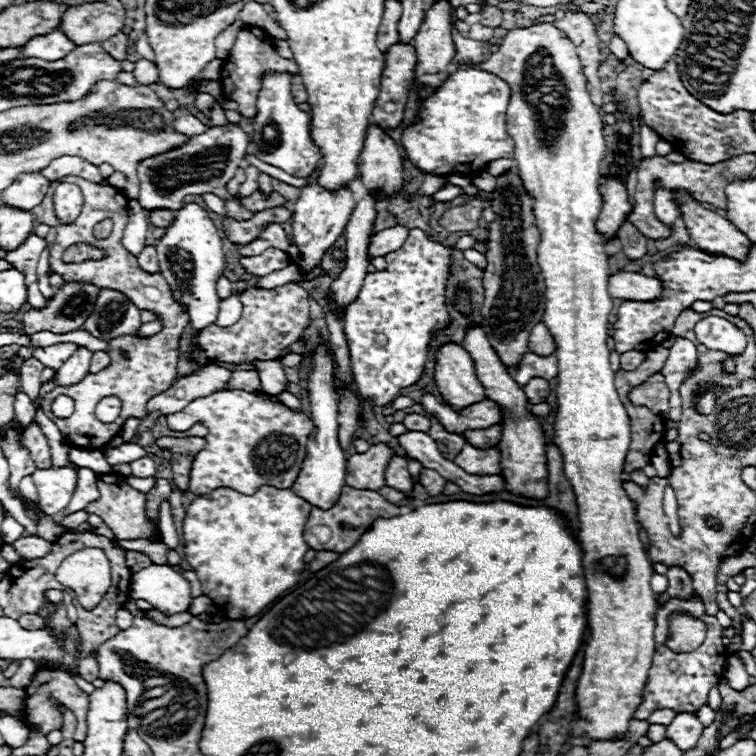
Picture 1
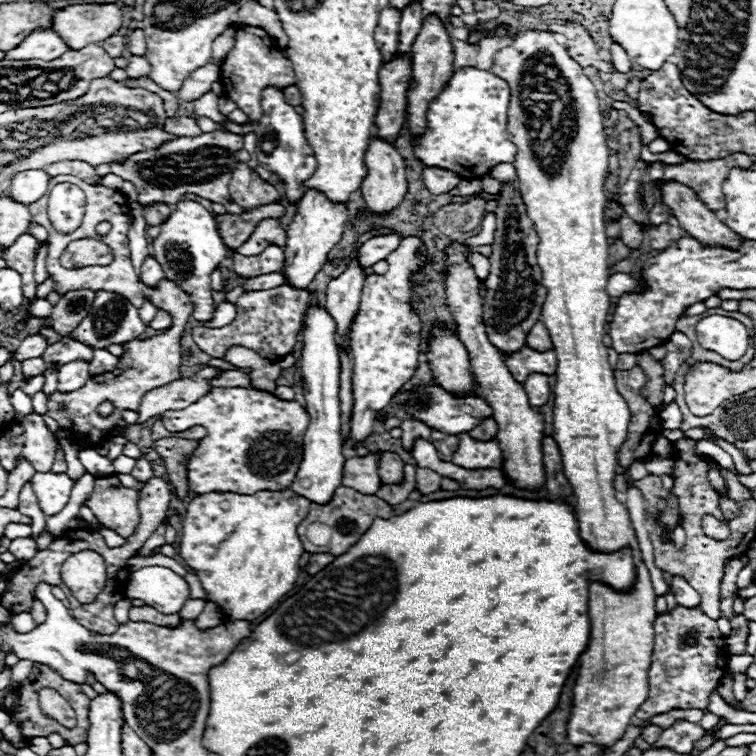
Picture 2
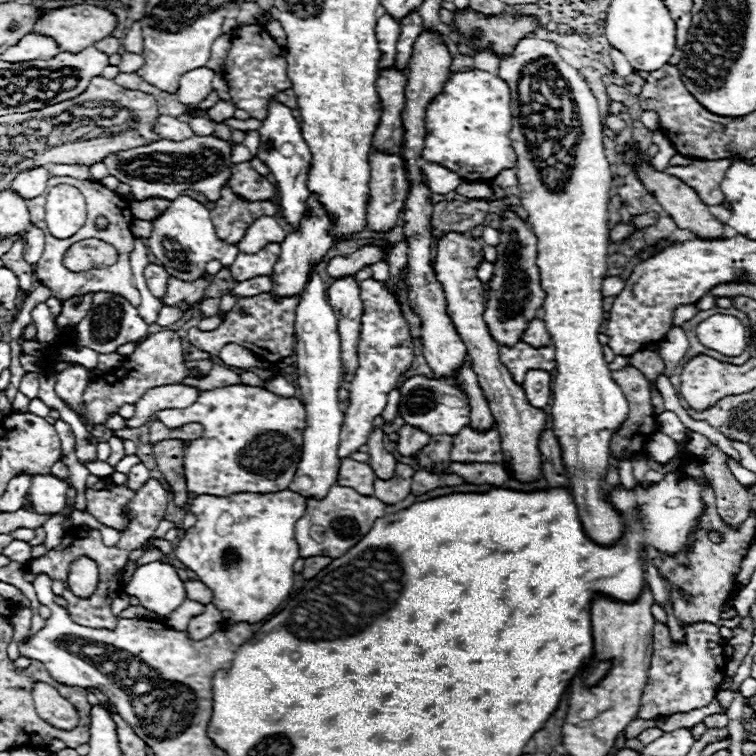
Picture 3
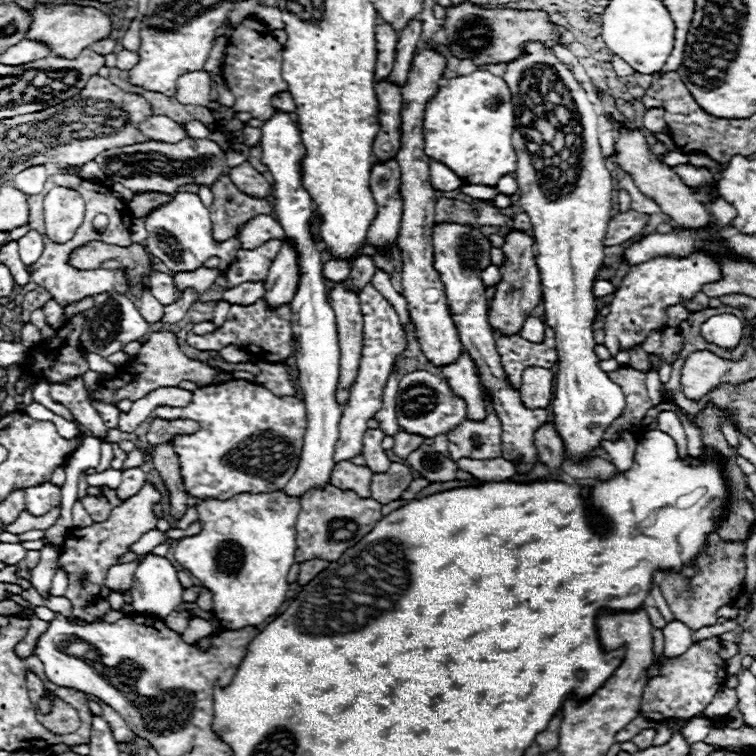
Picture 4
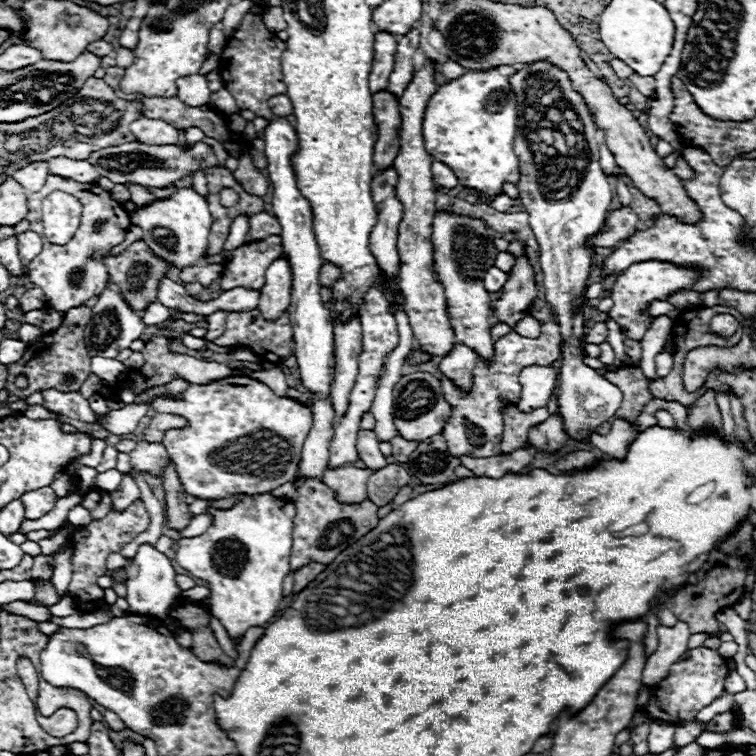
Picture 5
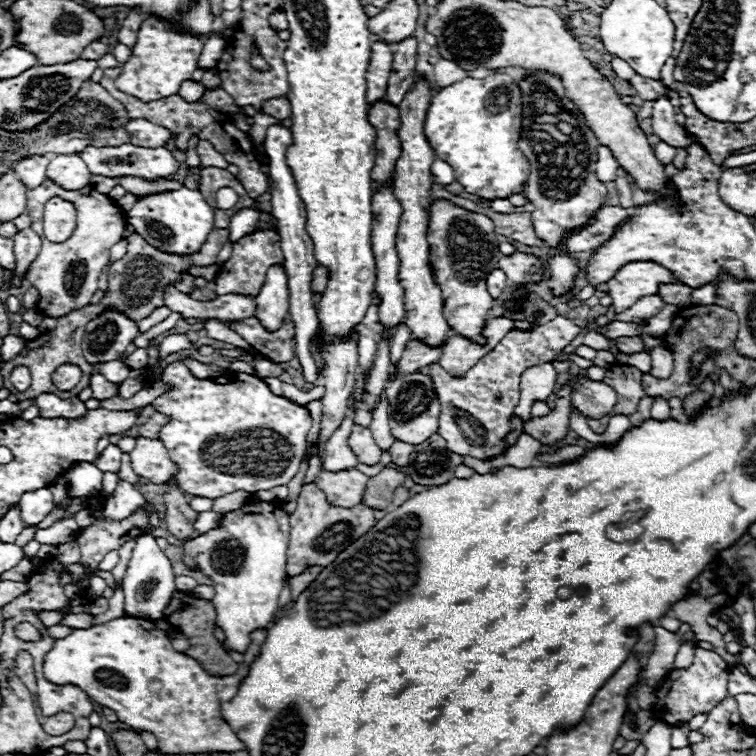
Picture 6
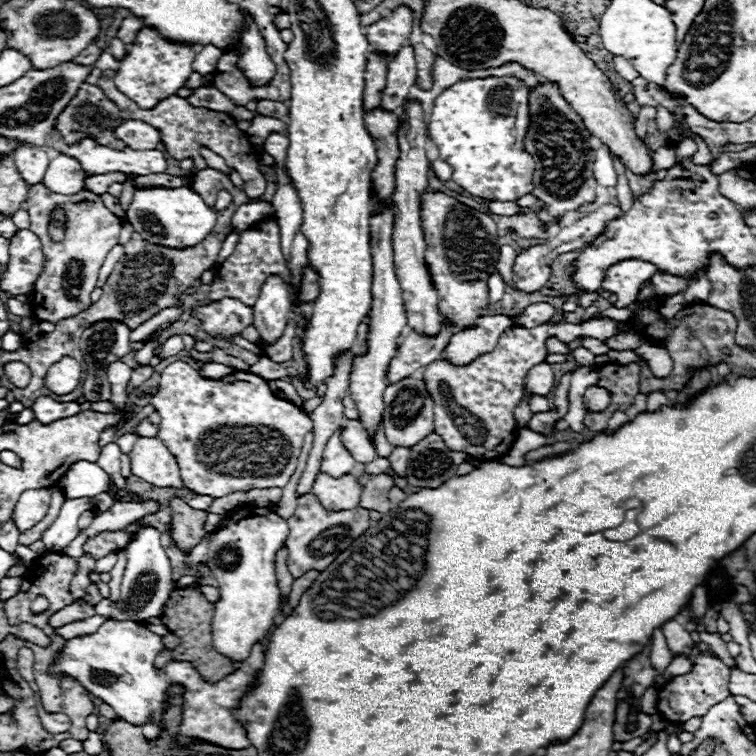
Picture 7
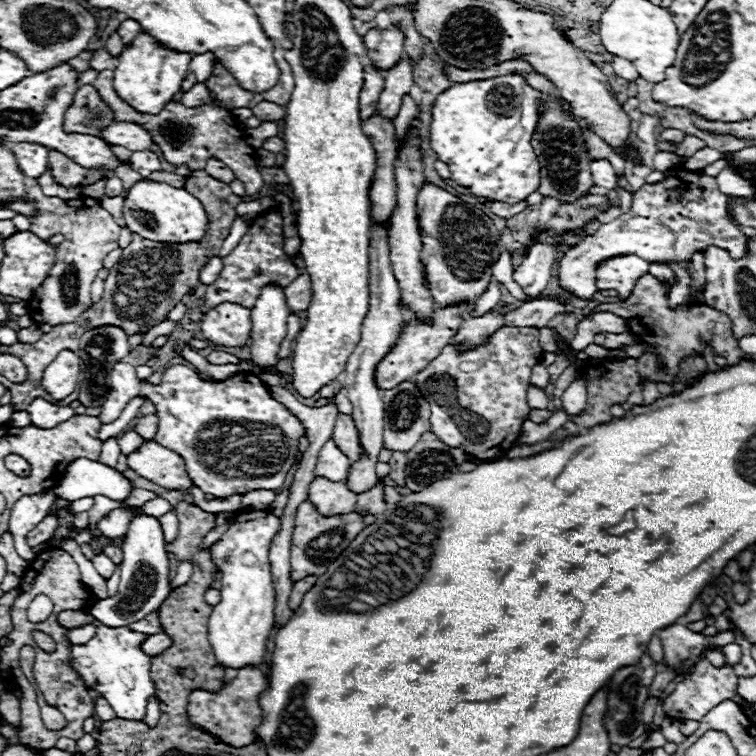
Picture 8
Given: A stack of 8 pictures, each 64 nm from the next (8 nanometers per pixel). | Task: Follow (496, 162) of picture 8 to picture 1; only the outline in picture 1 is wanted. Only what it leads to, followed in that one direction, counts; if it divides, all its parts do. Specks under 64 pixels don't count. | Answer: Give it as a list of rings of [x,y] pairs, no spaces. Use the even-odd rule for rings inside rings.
[[[458,68],[432,96],[416,108],[414,122],[402,132],[402,146],[424,174],[464,174],[482,172],[490,160],[514,158],[514,140],[506,130],[506,106],[510,88],[504,80],[478,68]]]

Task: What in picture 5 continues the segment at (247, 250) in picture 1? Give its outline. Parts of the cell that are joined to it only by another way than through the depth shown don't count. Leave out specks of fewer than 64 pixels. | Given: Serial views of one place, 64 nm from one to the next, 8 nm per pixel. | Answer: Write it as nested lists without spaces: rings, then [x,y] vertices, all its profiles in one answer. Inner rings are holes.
[[[260,212],[250,218],[250,230],[248,230],[245,243],[251,243],[258,238],[264,238],[264,236],[272,236],[272,234],[280,236],[278,220],[266,212]]]

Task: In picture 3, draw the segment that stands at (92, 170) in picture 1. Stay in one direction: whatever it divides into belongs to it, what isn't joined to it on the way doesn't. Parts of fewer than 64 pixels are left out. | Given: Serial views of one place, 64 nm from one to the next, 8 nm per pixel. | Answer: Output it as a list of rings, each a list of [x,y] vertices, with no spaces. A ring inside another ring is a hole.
[[[47,164],[45,166],[50,176],[74,176],[80,180],[94,180],[90,176],[90,168],[82,164]]]

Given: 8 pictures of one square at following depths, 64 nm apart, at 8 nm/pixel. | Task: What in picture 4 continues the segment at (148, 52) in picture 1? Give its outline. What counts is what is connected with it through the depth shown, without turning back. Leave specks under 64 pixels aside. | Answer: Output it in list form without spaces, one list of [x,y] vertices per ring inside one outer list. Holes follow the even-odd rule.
[[[132,20],[130,28],[128,28],[126,34],[122,36],[120,44],[122,44],[124,50],[138,52],[138,48],[140,48],[140,20]]]

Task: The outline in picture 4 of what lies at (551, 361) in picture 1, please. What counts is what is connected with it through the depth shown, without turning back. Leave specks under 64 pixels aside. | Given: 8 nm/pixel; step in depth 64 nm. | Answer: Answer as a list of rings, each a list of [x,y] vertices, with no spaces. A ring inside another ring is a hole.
[[[546,328],[546,340],[542,344],[528,342],[520,336],[512,336],[512,338],[498,336],[496,346],[504,372],[508,374],[508,380],[514,388],[520,388],[522,372],[526,368],[532,366],[552,368],[556,364],[556,342],[552,328]]]

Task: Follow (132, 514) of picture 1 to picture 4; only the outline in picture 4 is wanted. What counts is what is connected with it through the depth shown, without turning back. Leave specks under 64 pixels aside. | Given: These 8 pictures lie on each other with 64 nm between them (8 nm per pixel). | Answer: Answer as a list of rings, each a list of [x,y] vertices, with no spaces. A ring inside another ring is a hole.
[[[90,486],[84,500],[80,500],[88,514],[94,518],[94,522],[106,522],[110,518],[110,512],[122,504],[116,490],[108,486]]]

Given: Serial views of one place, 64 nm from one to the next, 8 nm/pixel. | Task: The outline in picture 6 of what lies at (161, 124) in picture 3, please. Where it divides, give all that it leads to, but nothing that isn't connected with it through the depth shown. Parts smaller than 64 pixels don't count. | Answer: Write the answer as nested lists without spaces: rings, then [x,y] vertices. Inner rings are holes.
[[[144,118],[130,120],[126,124],[126,130],[130,134],[130,142],[136,146],[148,146],[148,148],[164,146],[172,138],[170,130],[166,130],[164,126],[152,124],[150,120],[144,120]]]

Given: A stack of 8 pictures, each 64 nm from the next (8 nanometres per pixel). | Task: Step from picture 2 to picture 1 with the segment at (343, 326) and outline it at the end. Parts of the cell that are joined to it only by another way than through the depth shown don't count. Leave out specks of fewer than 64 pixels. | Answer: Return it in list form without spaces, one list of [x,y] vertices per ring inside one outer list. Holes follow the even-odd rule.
[[[366,194],[352,210],[352,216],[344,232],[348,260],[340,276],[330,286],[338,304],[348,304],[350,300],[354,300],[362,286],[366,268],[370,264],[368,246],[370,246],[370,238],[374,232],[376,216],[378,216],[376,198],[372,194]]]

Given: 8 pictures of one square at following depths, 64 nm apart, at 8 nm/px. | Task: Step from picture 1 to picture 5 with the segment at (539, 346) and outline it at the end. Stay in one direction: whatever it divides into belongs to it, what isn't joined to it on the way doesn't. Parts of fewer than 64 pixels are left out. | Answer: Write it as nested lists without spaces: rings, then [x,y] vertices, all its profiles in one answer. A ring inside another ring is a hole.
[[[526,316],[526,318],[522,318],[520,322],[518,322],[518,326],[514,328],[514,332],[518,332],[518,334],[528,334],[530,338],[534,338],[536,334],[540,334],[540,322],[536,320],[536,318],[532,318],[532,316]]]

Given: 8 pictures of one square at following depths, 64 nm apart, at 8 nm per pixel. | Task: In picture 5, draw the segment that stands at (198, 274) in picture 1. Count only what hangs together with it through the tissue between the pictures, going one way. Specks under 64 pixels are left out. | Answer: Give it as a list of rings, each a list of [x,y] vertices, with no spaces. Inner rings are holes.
[[[190,188],[176,190],[168,200],[156,200],[140,212],[130,214],[130,220],[132,224],[138,224],[142,228],[146,246],[174,268],[194,266],[198,260],[206,256],[212,216],[208,212],[206,200]],[[240,216],[240,218],[236,218],[236,220],[232,222],[230,236],[228,236],[228,240],[226,240],[224,248],[222,248],[224,258],[230,258],[232,250],[234,250],[236,246],[242,246],[242,244],[244,244],[246,234],[248,234],[248,218],[246,218],[246,216]]]

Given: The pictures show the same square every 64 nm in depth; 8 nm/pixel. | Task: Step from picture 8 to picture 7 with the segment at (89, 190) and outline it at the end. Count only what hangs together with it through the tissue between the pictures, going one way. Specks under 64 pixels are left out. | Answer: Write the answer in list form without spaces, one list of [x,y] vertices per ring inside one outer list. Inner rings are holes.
[[[102,174],[102,176],[90,176],[84,184],[86,190],[92,190],[94,194],[106,194],[108,192],[108,186],[114,184],[114,182],[120,182],[124,184],[126,182],[126,174]]]

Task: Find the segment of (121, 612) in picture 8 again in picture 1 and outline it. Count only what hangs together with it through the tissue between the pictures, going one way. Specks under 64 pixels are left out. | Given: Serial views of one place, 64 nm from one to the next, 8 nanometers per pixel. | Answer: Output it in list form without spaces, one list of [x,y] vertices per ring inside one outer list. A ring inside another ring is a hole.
[[[152,564],[130,578],[130,598],[148,600],[156,610],[166,616],[186,612],[192,604],[190,584],[170,566]]]

